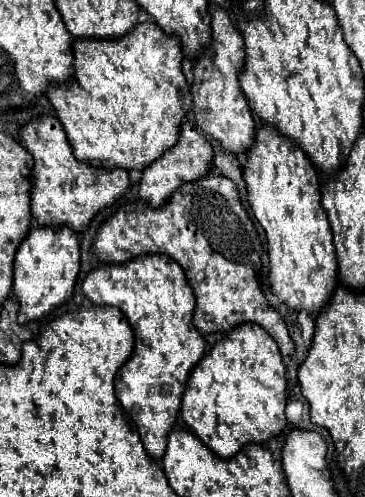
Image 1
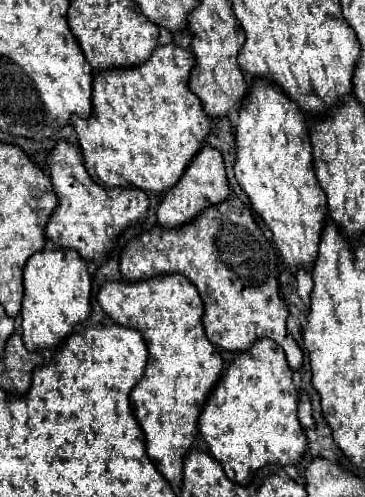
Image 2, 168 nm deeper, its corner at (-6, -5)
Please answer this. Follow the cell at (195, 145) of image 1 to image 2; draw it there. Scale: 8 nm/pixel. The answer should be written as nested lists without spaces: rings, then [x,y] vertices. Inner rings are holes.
[[[204,145],[194,159],[190,161],[190,165],[186,167],[186,171],[182,173],[182,177],[178,179],[178,183],[174,187],[170,187],[168,191],[164,191],[156,215],[158,215],[158,223],[160,225],[168,225],[170,229],[176,225],[184,225],[186,221],[190,221],[196,213],[200,213],[200,209],[206,209],[208,205],[220,203],[224,199],[230,197],[230,187],[226,181],[226,171],[224,171],[224,161],[222,161],[222,153],[210,145]]]

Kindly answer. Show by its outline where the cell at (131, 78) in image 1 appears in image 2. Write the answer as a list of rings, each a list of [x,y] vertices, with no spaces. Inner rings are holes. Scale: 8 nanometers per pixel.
[[[174,43],[158,45],[152,55],[134,67],[118,67],[106,71],[94,71],[92,81],[92,113],[82,119],[72,115],[70,123],[78,133],[78,143],[84,155],[86,171],[102,187],[140,187],[142,191],[164,193],[172,187],[190,159],[202,147],[212,119],[202,111],[200,99],[188,87],[188,75],[194,65],[194,55]]]

